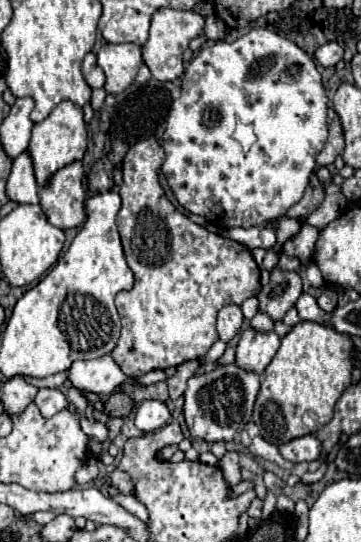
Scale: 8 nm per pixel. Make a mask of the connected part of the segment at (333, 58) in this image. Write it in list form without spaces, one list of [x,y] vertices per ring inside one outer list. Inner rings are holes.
[[[326,42],[324,46],[320,46],[314,54],[314,58],[322,64],[322,66],[336,66],[342,60],[342,46],[338,42]]]

